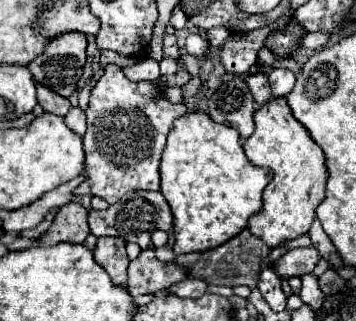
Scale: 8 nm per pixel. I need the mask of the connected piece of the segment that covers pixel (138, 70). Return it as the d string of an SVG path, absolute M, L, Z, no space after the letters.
M146 58L133 66L125 67L123 71L126 77L134 82L153 81L160 77L159 63L150 58Z

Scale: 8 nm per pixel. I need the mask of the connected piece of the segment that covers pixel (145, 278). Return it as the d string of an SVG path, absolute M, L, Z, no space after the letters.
M142 249L128 265L128 291L132 297L148 295L186 279L186 271L176 263L162 263L152 249Z

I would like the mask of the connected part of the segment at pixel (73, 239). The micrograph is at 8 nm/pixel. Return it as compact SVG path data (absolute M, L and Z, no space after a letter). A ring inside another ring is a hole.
M70 201L66 203L52 227L48 229L48 245L56 245L56 243L84 243L84 239L88 237L90 229L88 229L88 209L82 207L80 201Z

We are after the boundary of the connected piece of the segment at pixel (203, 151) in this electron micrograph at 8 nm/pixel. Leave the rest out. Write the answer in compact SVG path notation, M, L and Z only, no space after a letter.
M194 111L178 117L168 133L168 141L160 159L160 191L166 197L174 217L174 255L200 253L214 249L228 239L236 237L248 223L248 219L262 211L262 193L272 179L270 169L256 167L244 155L238 131L228 125L212 121L206 113Z

